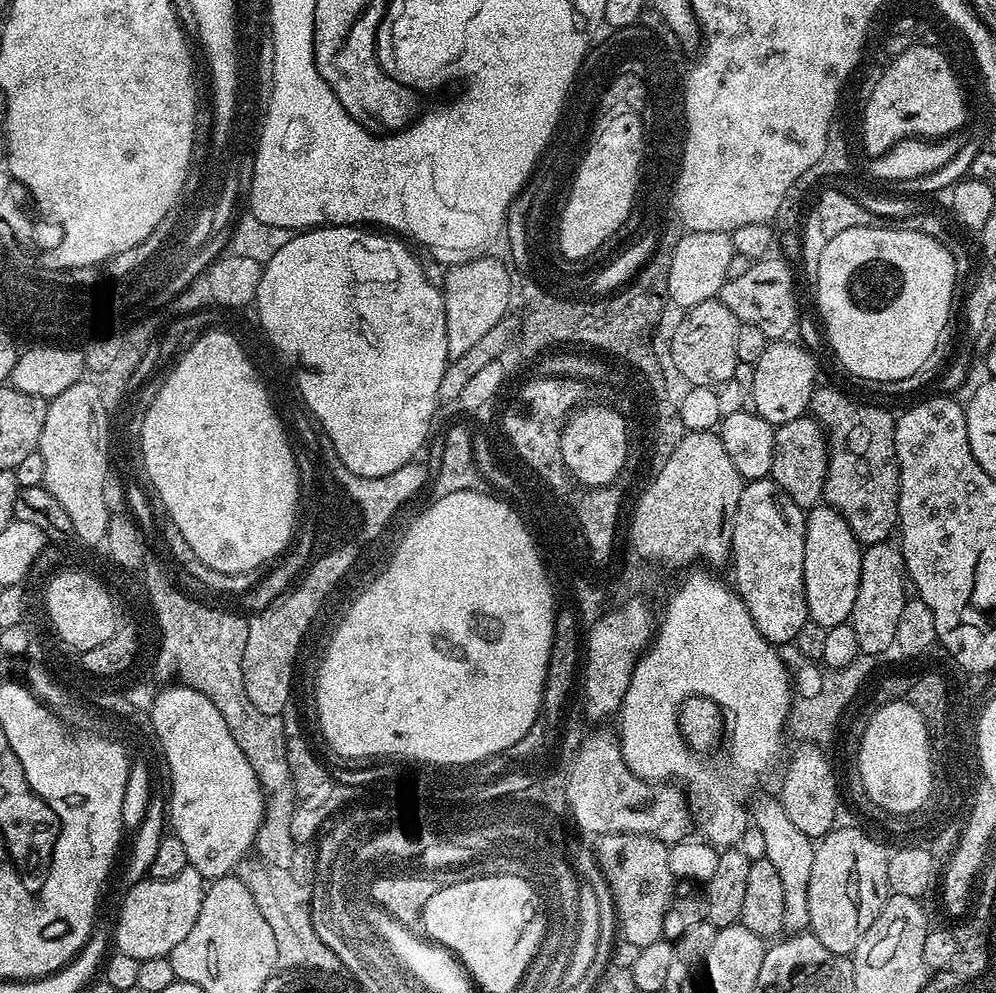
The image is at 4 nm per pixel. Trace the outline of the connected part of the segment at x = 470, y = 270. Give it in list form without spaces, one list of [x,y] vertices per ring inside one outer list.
[[[482,258],[481,260],[471,260],[465,264],[454,264],[447,269],[448,272],[444,276],[444,284],[442,283],[442,291],[444,294],[444,309],[446,310],[446,346],[448,347],[449,357],[458,357],[466,354],[466,350],[470,350],[470,346],[474,346],[474,342],[479,342],[485,334],[490,330],[494,330],[494,326],[499,320],[507,314],[507,301],[505,296],[509,296],[514,290],[514,282],[508,277],[508,272],[500,260],[491,260],[490,258]]]

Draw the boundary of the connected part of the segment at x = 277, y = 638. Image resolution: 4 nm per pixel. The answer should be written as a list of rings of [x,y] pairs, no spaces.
[[[279,603],[271,608],[273,609],[262,614],[258,612],[249,617],[246,648],[243,651],[242,662],[243,686],[247,700],[256,710],[260,710],[262,714],[269,714],[271,717],[281,717],[289,707],[288,700],[292,692],[294,666],[300,646],[305,643],[308,634],[298,632],[298,608],[284,608]]]

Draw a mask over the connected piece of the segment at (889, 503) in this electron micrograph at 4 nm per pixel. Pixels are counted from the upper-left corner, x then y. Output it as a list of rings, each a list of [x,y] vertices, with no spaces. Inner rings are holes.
[[[817,387],[812,393],[811,415],[820,423],[828,437],[828,473],[824,483],[823,503],[833,508],[850,526],[854,538],[861,546],[882,544],[897,531],[898,494],[900,493],[900,467],[896,457],[896,416],[876,404],[859,404],[836,388]]]

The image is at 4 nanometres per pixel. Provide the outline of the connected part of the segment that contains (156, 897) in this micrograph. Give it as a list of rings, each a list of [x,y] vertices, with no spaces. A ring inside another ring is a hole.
[[[186,867],[174,878],[156,880],[143,878],[131,885],[132,889],[120,904],[120,917],[114,926],[114,948],[139,961],[171,957],[174,946],[190,934],[194,922],[198,922],[198,910],[206,891],[206,879],[197,868]]]

